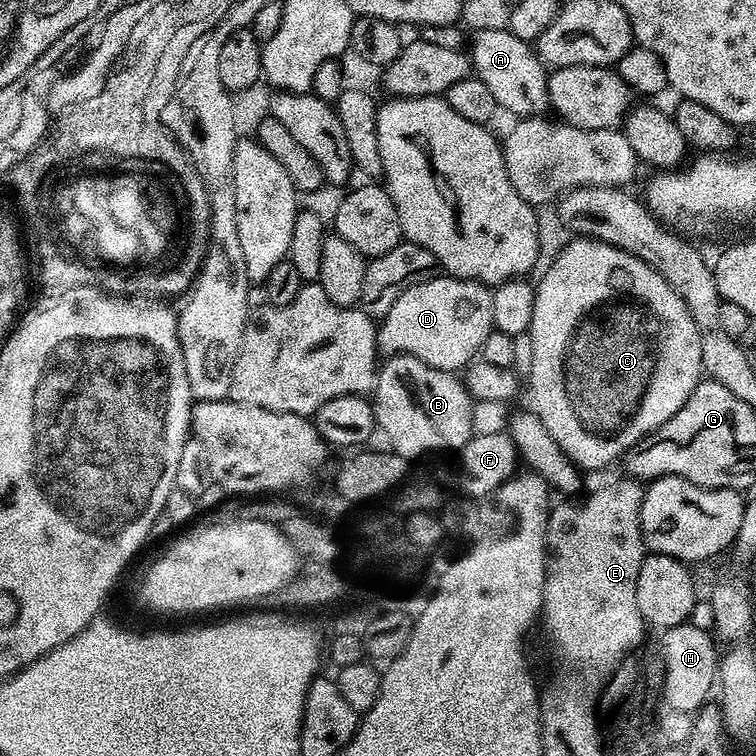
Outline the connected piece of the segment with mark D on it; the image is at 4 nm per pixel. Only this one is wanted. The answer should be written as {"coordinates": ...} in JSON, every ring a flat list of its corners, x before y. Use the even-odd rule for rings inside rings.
{"coordinates":[[437,274,432,280,410,286,379,321,376,330,379,355,413,356,453,374,467,369,479,357,482,342,494,331,492,294,489,285,447,274]]}

